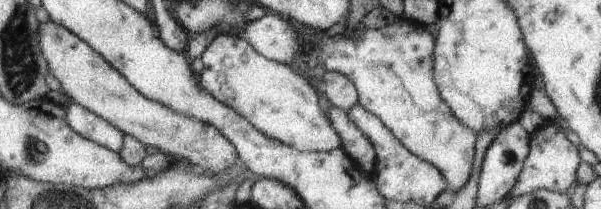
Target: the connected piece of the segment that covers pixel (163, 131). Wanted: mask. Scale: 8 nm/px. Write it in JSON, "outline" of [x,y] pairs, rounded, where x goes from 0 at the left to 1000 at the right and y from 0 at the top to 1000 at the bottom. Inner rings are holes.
{"outline":[[[82,96],[65,105],[63,220],[80,340],[100,388],[103,435],[128,493],[160,541],[206,641],[215,641],[241,699],[261,703],[286,761],[304,751],[336,799],[343,828],[368,828],[386,804],[398,751],[388,689],[353,598],[293,545],[266,493],[238,464],[166,254],[151,234],[128,163]]]}

